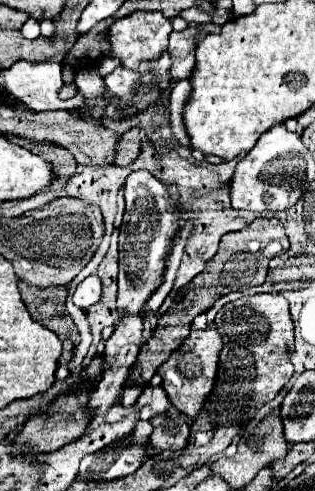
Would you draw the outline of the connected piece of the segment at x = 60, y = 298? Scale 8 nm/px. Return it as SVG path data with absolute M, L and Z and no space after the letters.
M18 281L22 299L32 315L32 319L36 323L40 323L42 327L54 331L60 341L72 341L72 345L76 347L80 343L80 333L70 317L70 313L66 311L66 297L68 297L68 287L48 287L48 289L40 289L34 285L28 285L24 281Z

